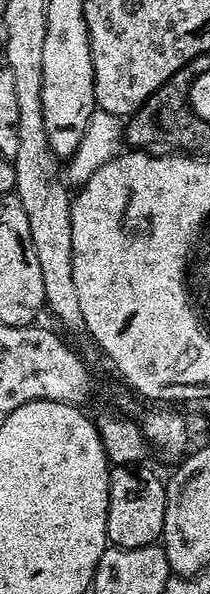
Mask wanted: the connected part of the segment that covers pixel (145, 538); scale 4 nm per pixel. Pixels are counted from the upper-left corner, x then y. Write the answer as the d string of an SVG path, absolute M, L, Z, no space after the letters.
M115 466L107 511L107 539L117 548L140 548L156 543L165 526L167 486L144 466Z

